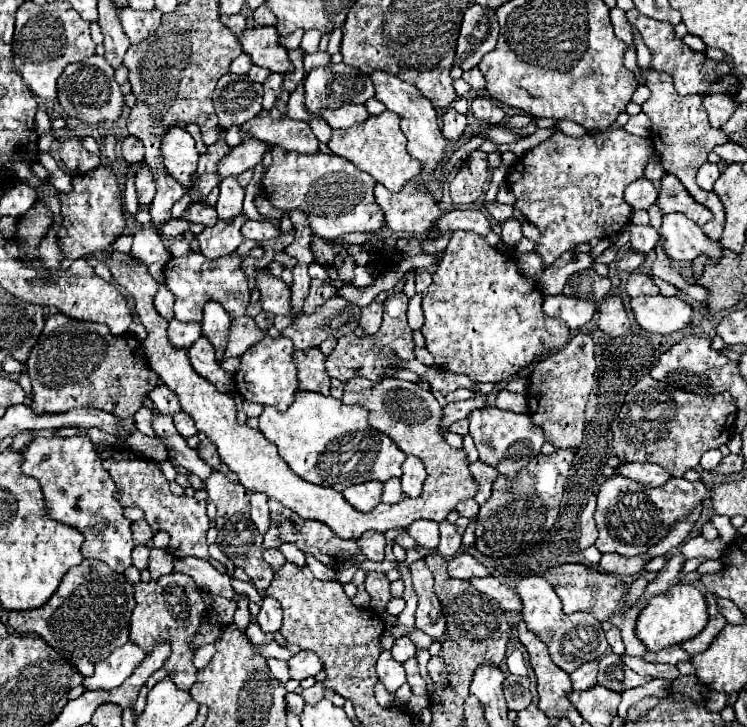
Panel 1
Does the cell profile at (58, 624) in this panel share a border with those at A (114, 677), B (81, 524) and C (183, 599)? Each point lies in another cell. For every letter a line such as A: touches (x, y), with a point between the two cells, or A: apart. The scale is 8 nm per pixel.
A: touches (104, 658)
B: touches (104, 563)
C: touches (132, 612)

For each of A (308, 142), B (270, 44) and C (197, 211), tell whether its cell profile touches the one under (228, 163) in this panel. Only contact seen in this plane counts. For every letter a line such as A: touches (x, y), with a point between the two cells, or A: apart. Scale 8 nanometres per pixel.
A: touches (259, 140)
B: apart
C: apart

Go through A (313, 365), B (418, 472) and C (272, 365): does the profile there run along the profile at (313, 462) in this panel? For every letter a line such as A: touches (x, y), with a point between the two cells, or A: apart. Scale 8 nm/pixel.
A: touches (313, 392)
B: touches (401, 467)
C: touches (286, 408)

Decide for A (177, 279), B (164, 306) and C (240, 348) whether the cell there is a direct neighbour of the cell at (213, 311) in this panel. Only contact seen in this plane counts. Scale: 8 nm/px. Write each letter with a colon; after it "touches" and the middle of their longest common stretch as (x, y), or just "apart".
A: touches (218, 303)
B: apart
C: touches (227, 338)

